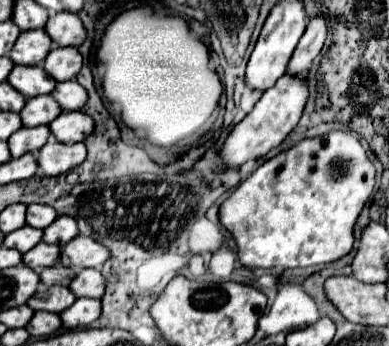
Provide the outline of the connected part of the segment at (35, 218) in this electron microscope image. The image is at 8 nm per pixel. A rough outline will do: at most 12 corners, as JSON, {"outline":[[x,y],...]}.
{"outline":[[26,205],[26,223],[36,229],[56,219],[50,205]]}

